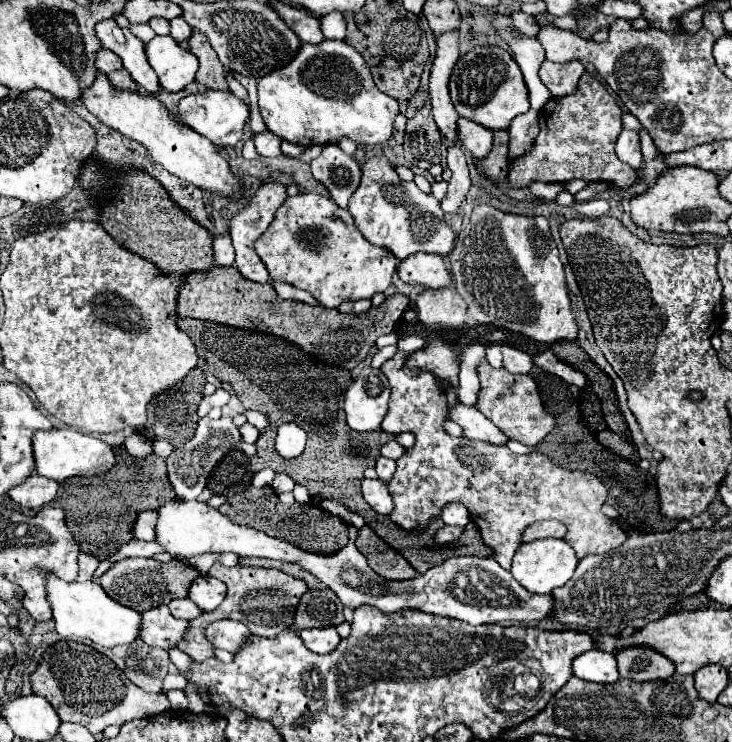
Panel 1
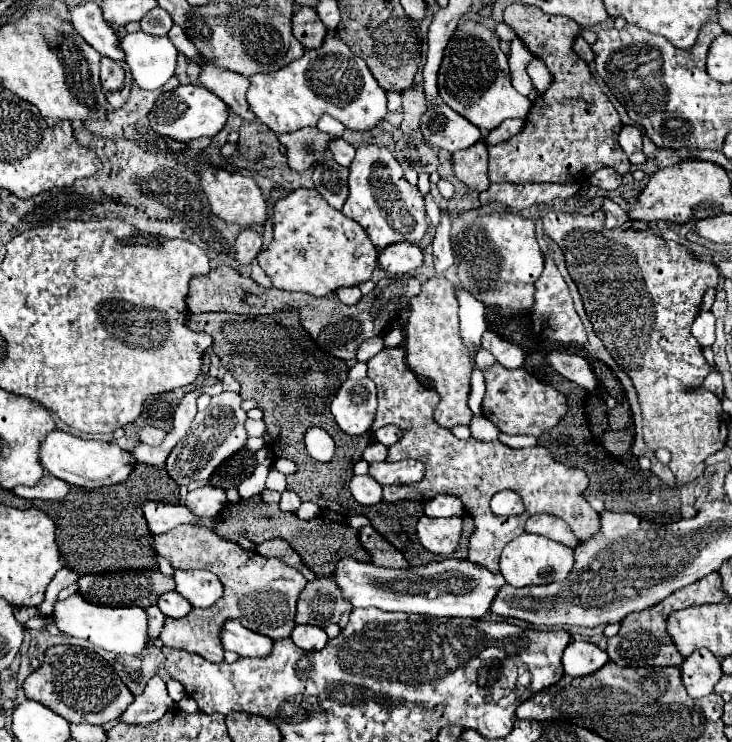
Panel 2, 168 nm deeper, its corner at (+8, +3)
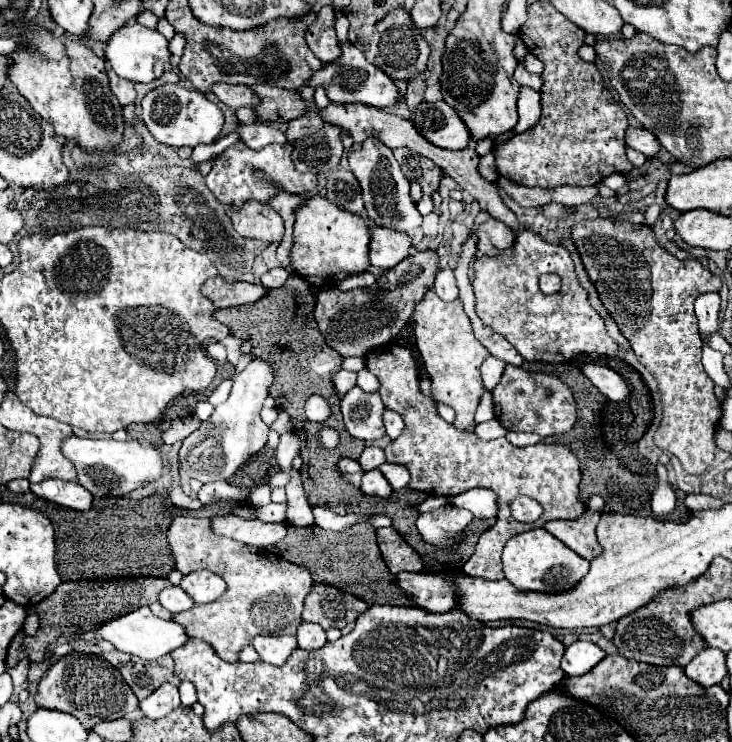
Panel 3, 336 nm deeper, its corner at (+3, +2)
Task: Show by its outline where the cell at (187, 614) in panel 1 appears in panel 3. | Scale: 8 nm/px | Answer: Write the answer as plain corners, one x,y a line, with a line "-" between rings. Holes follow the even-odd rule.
172,586
172,588
162,590
162,594
160,594
160,604
162,604
166,610
170,610
172,614
176,614
176,612
186,612
186,610
190,610
190,608
194,606
192,598
190,598
182,588
178,588
178,586

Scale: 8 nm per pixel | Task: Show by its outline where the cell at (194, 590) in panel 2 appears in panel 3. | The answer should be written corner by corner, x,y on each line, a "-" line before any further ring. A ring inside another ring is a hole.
196,570
182,578
180,588
196,602
196,604
208,604
218,600
226,592
226,582
208,570

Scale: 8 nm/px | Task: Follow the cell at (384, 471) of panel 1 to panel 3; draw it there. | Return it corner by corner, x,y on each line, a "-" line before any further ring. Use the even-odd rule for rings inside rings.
382,464
380,468
378,468
384,476
386,476
386,480
390,482
390,486
392,486
392,490
400,490
400,488
406,488
406,484
410,482
410,470
406,468
406,466
402,466
402,464

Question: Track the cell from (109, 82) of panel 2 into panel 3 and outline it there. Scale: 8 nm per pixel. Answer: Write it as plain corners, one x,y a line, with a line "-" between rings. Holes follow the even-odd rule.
106,66
106,72
108,72
108,78
110,78
110,90
116,94
118,102
120,102
122,106
132,104
134,98
136,98
134,84
132,84
130,80
124,80
124,78
120,78
118,74
114,74
114,70
110,70
110,66

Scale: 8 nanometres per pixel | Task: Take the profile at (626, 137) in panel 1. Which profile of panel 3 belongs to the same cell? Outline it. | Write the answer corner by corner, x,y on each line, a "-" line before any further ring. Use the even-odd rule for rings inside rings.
630,126
626,130
626,144
630,148
642,152
646,158
654,158
660,148
660,144
652,132
648,132
646,128
634,128
634,126

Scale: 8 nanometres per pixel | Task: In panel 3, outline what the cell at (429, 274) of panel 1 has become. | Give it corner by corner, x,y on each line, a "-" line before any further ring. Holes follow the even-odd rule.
372,226
372,242
370,242
370,262
382,270
394,268
398,262
410,256
412,240
408,234
400,234
394,230

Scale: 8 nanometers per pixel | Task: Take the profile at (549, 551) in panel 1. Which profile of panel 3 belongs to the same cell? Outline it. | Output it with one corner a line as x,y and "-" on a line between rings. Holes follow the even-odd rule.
536,528
530,532
522,532
504,546
502,554
504,574
518,590
534,590
534,592
562,592
576,586
590,568
590,562
576,552
572,552
558,538
548,534
544,528

